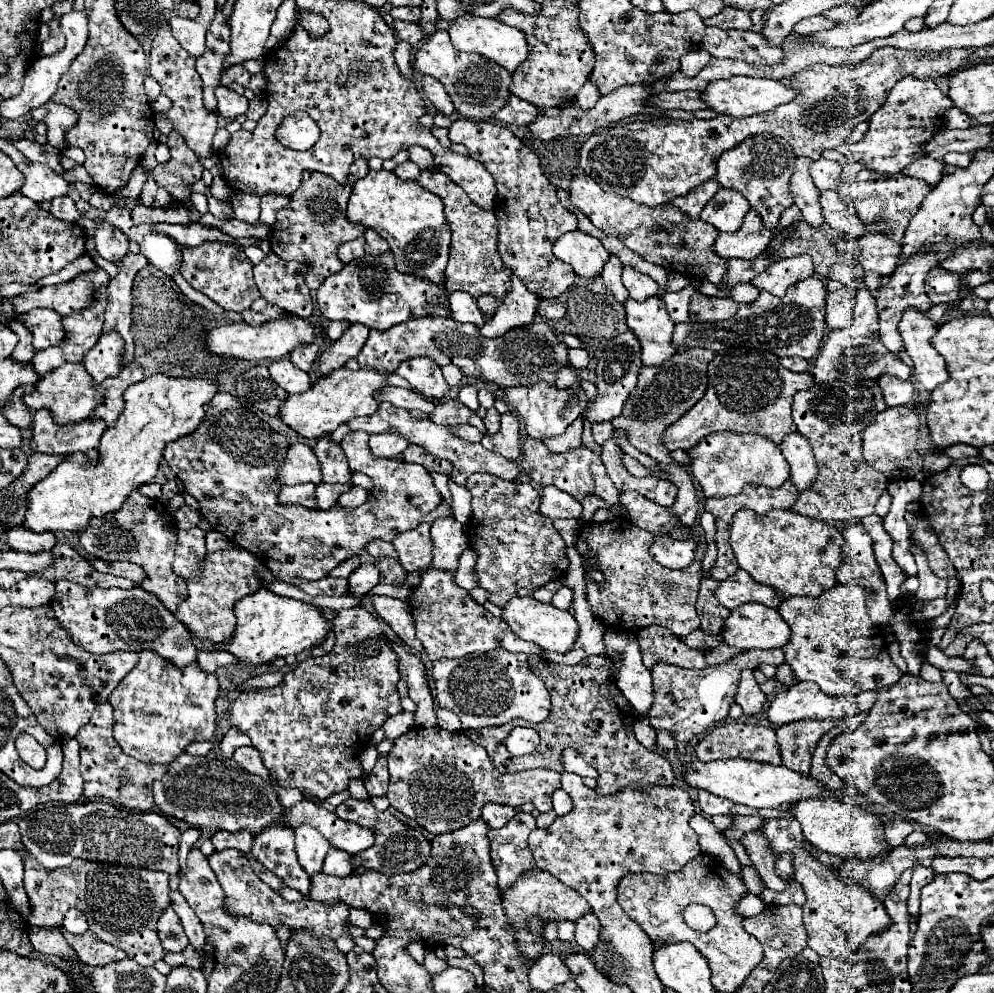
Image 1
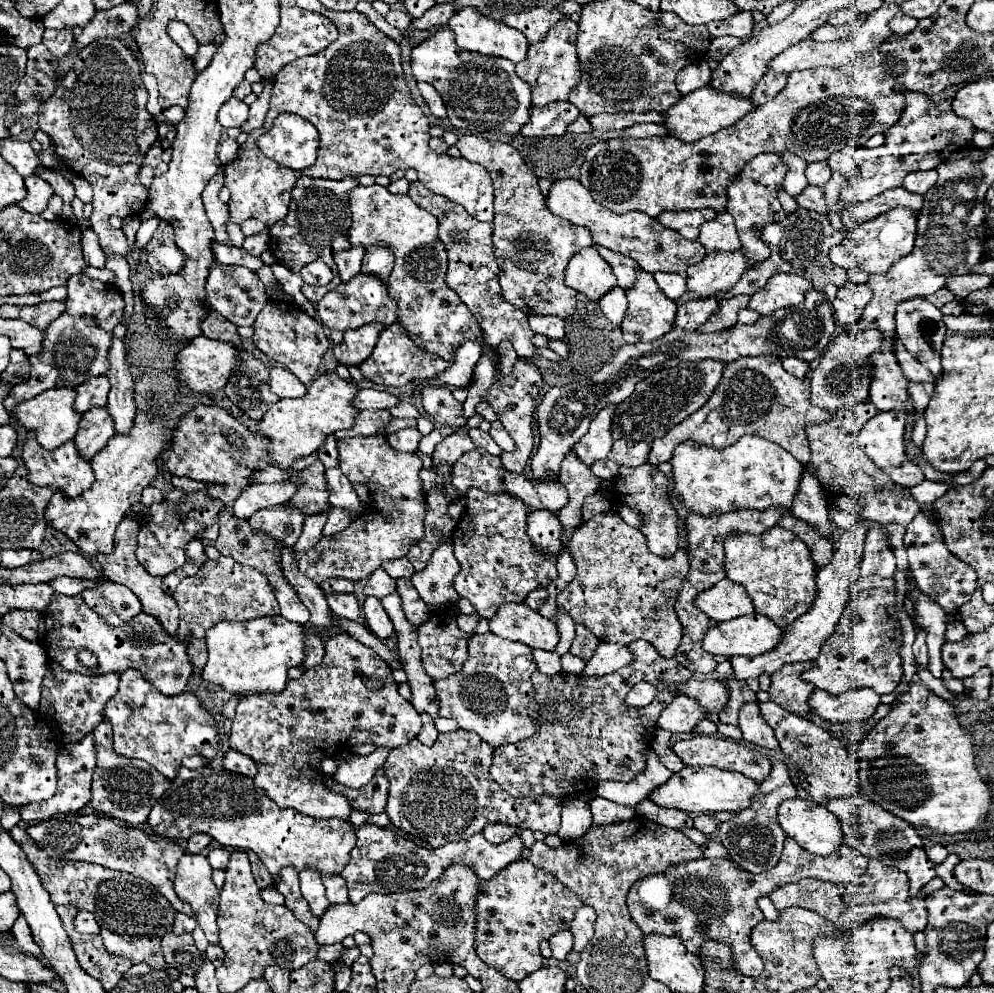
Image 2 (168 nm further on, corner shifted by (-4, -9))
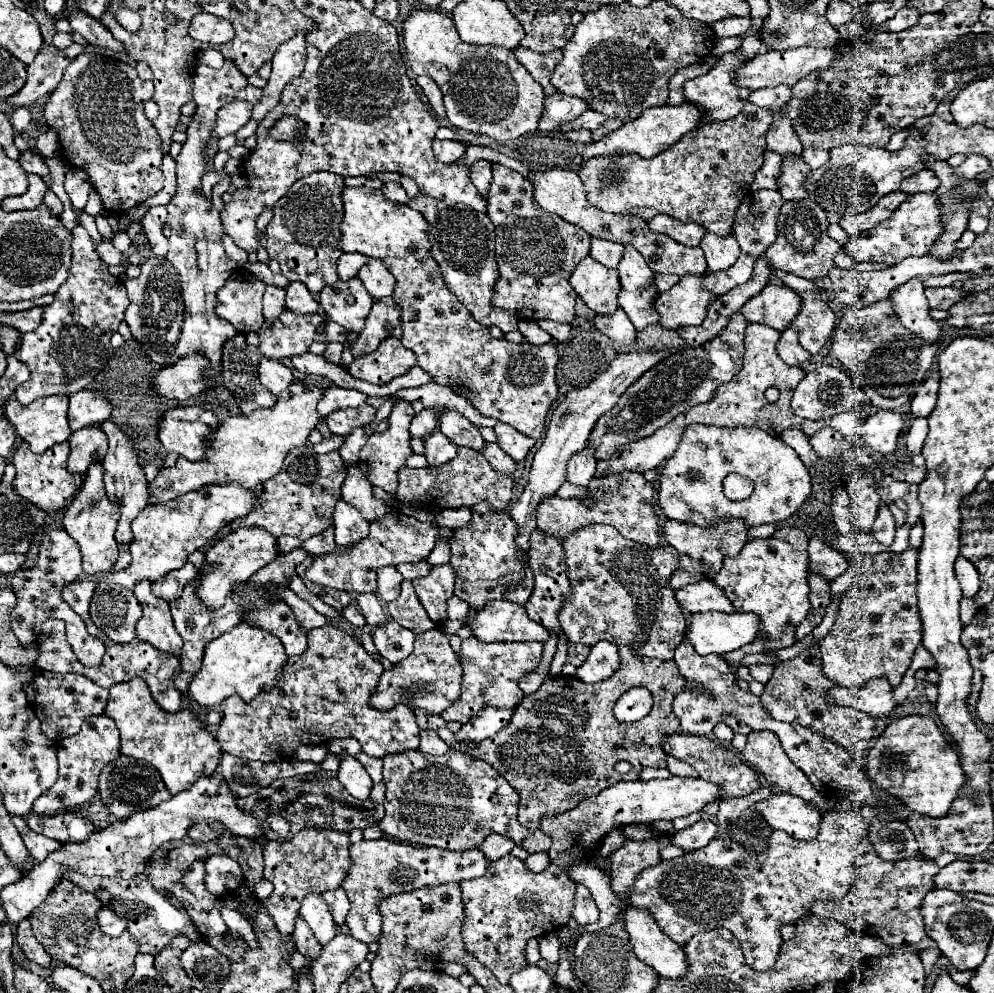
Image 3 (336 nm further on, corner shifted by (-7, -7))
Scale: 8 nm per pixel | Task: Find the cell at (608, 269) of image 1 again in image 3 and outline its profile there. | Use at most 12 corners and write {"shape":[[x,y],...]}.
{"shape":[[618,308],[596,316],[594,326],[612,342],[632,344],[636,330]]}

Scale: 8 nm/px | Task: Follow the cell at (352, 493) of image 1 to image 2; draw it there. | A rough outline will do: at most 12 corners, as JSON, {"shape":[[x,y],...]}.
{"shape":[[333,508],[323,534],[337,534],[357,516],[349,510]]}

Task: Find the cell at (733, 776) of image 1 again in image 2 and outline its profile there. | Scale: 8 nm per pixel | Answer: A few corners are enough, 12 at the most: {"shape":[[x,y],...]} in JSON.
{"shape":[[685,766],[651,800],[685,812],[739,812],[759,782]]}

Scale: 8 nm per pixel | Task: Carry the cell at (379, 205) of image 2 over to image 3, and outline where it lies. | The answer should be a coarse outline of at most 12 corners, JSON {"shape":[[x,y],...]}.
{"shape":[[344,188],[342,252],[396,278],[402,346],[480,414],[540,438],[556,346],[496,340],[444,284],[428,224]]}

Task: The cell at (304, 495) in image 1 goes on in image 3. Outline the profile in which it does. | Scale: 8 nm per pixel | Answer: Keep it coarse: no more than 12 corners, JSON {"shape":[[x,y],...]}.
{"shape":[[236,528],[206,552],[196,596],[218,610],[232,580],[270,564],[276,538]]}

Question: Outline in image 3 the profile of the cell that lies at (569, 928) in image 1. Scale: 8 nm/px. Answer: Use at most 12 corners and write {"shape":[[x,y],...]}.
{"shape":[[556,932],[538,938],[540,956],[548,962],[558,962]]}

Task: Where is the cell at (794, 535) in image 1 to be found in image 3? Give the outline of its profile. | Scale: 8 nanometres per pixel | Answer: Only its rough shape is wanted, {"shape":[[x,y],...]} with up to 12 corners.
{"shape":[[778,526],[712,582],[758,638],[728,666],[794,644],[810,612],[808,536]]}

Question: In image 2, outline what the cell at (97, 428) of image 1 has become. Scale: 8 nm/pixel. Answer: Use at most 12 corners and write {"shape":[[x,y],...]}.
{"shape":[[29,432],[23,462],[37,486],[79,496],[95,474],[75,442],[45,450]]}

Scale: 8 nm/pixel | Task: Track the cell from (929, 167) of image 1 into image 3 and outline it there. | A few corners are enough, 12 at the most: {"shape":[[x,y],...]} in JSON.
{"shape":[[920,170],[900,184],[902,192],[934,192],[938,180],[932,170]]}

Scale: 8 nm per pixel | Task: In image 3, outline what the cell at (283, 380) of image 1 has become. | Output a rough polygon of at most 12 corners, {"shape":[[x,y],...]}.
{"shape":[[258,360],[258,380],[272,394],[294,382],[280,360]]}

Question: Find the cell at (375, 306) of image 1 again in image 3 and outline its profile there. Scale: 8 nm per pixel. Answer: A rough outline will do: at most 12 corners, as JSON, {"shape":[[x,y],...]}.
{"shape":[[360,280],[324,286],[330,320],[360,332],[374,300]]}

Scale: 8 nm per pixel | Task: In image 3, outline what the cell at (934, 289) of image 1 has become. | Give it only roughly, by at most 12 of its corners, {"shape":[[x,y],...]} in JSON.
{"shape":[[926,288],[930,308],[948,310],[966,292],[958,288]]}

